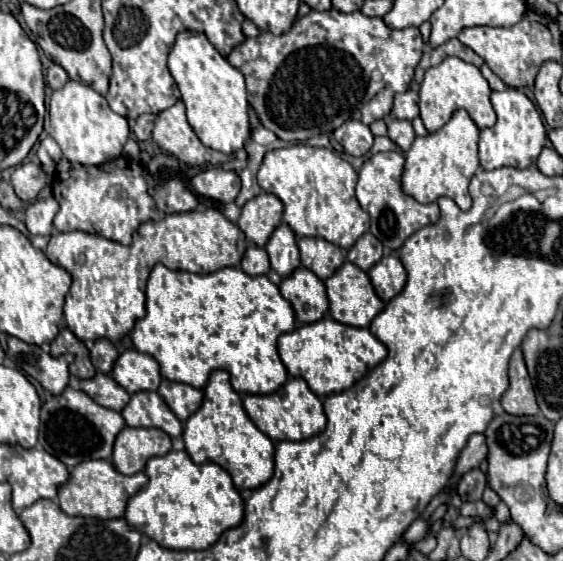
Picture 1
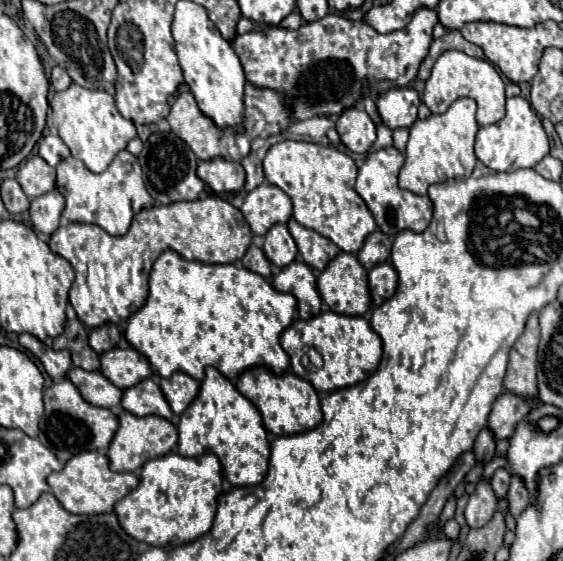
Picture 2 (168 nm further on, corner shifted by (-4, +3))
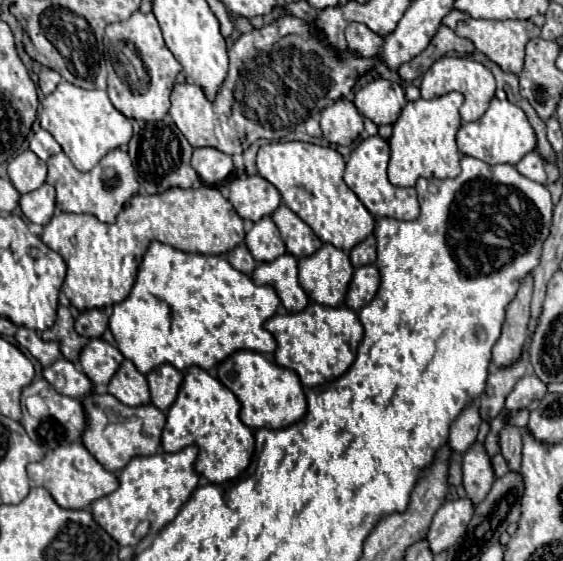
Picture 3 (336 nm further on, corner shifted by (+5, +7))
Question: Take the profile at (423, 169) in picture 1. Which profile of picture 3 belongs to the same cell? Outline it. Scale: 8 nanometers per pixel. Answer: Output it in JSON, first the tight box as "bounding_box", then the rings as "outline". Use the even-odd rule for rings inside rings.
{"bounding_box":[389,92,463,186],"outline":[[[449,92],[433,100],[419,98],[403,106],[403,112],[393,124],[393,134],[389,138],[389,180],[393,186],[415,186],[417,178],[455,178],[459,174],[459,150],[455,134],[461,126],[461,104],[463,94]]]}

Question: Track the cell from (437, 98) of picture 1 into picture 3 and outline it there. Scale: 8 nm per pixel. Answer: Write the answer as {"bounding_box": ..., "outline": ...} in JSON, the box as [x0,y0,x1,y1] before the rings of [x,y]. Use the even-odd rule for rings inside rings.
{"bounding_box":[421,56,495,122],"outline":[[[443,56],[423,76],[421,98],[431,100],[431,98],[443,96],[443,94],[453,92],[453,90],[457,90],[457,92],[461,92],[465,96],[465,102],[461,106],[463,122],[473,122],[473,120],[479,120],[487,112],[489,102],[495,96],[495,78],[493,78],[491,70],[485,68],[481,62],[473,62],[473,60],[457,58],[457,56]]]}

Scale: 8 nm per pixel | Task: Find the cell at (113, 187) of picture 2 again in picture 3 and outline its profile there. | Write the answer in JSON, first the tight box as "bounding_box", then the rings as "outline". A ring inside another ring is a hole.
{"bounding_box":[47,150,139,222],"outline":[[[111,150],[93,170],[79,172],[71,160],[59,152],[47,160],[49,174],[47,182],[57,190],[57,208],[61,212],[77,212],[77,214],[93,214],[101,222],[115,222],[115,216],[123,208],[123,204],[139,190],[139,182],[135,178],[135,170],[131,158],[123,150]]]}

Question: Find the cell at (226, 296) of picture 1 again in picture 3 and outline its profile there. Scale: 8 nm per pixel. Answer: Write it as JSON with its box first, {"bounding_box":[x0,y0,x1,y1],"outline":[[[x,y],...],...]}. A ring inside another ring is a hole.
{"bounding_box":[109,242,281,374],"outline":[[[151,242],[139,264],[133,290],[123,302],[113,306],[109,328],[117,348],[143,374],[149,374],[161,364],[173,364],[181,372],[189,366],[213,370],[219,362],[237,350],[273,354],[275,338],[263,328],[263,324],[279,310],[279,306],[281,300],[271,286],[257,286],[251,276],[235,270],[223,256],[189,254],[161,242]]]}

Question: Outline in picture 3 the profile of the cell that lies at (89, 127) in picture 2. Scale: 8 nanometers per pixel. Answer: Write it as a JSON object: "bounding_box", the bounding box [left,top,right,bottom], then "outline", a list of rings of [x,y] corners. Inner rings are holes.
{"bounding_box":[38,80,133,172],"outline":[[[65,80],[57,86],[55,92],[45,96],[38,120],[43,129],[55,136],[73,166],[81,172],[89,172],[107,152],[127,144],[133,136],[129,118],[111,104],[105,90],[83,90]]]}

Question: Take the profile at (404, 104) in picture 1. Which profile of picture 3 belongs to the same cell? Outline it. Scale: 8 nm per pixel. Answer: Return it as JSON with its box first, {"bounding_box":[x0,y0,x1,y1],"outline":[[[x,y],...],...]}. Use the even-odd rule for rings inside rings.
{"bounding_box":[353,78,407,126],"outline":[[[377,78],[363,86],[355,94],[353,102],[357,110],[373,120],[377,126],[395,124],[401,108],[407,104],[405,90],[397,82],[389,82],[383,78]]]}

